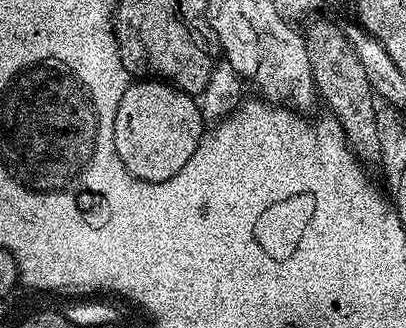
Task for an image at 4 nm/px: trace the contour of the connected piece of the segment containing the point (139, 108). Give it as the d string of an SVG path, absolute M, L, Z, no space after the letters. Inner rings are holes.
M159 79L133 80L114 115L114 147L118 147L118 159L122 159L130 175L143 181L165 181L170 179L170 175L178 175L178 171L186 167L190 155L194 155L194 147L198 147L205 132L206 122L200 114L197 98Z

